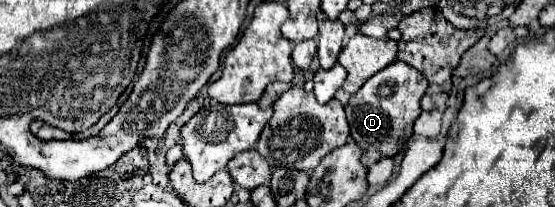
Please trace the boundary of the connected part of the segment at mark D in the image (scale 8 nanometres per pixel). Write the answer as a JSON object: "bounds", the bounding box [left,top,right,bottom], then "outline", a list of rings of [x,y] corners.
{"bounds":[345,60,427,166],"outline":[[[397,60],[387,70],[369,78],[345,106],[351,138],[361,146],[363,166],[371,166],[381,158],[395,156],[403,150],[403,142],[413,134],[413,122],[421,114],[421,96],[427,90],[427,78],[405,62]]]}

